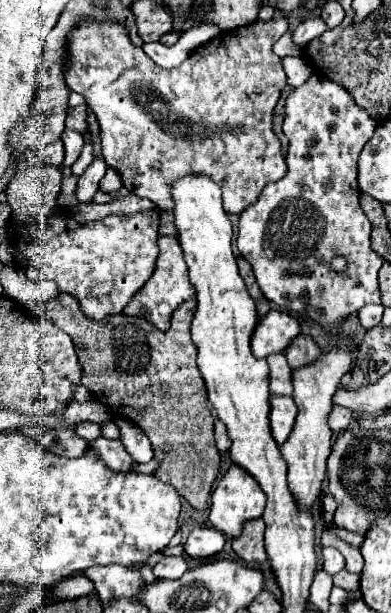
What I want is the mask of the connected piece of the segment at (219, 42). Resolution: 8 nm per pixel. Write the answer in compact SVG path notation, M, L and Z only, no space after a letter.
M284 18L228 30L196 48L178 68L166 70L130 42L122 24L82 22L82 26L72 32L72 38L68 38L70 68L66 82L70 90L86 98L86 104L96 114L104 162L120 174L122 184L132 194L152 200L160 210L172 210L170 182L190 172L208 174L222 188L224 210L240 214L256 202L266 184L278 182L288 172L282 144L272 130L274 106L282 88L288 84L288 76L272 46L286 30L288 22Z

